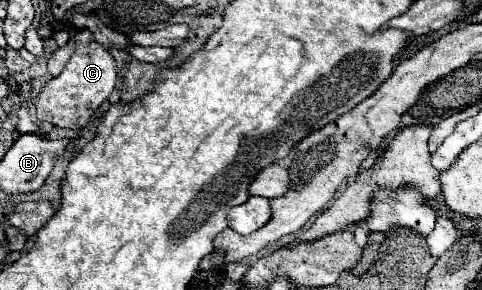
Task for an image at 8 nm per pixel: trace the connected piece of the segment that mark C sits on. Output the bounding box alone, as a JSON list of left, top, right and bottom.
[36,30,116,128]

